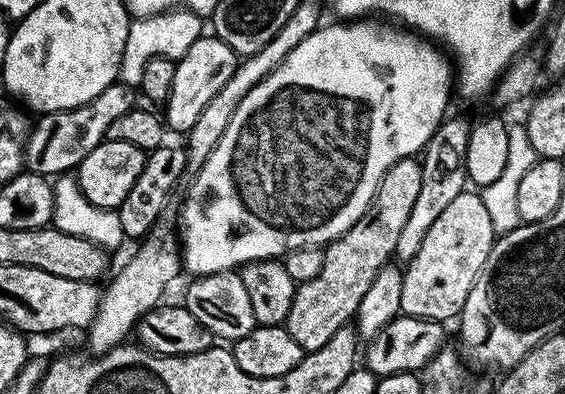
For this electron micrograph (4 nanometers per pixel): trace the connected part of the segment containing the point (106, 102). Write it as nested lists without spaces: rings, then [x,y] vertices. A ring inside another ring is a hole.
[[[124,82],[112,83],[99,97],[87,101],[87,105],[67,109],[66,111],[47,111],[40,116],[38,123],[32,124],[29,139],[25,142],[24,166],[37,175],[60,177],[72,172],[95,149],[95,145],[104,143],[111,124],[123,113],[133,110],[135,106],[134,88],[126,87]]]

